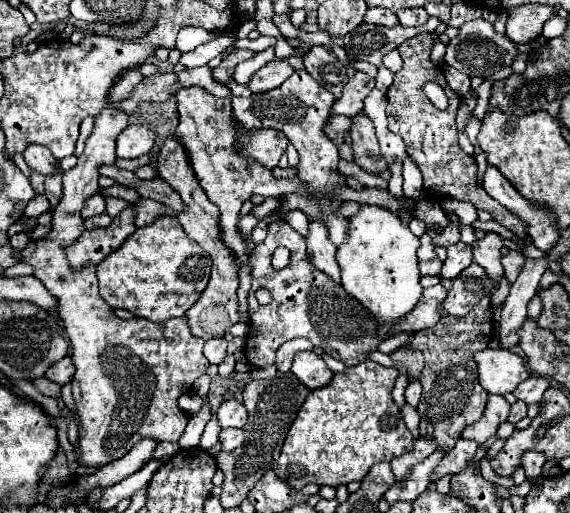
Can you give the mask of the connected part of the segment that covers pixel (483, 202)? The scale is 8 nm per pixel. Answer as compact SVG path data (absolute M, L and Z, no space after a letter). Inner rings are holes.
M420 33L398 45L402 55L404 67L394 75L394 83L388 89L388 129L400 135L408 147L408 157L420 167L424 177L424 191L428 199L442 201L442 199L458 199L468 201L476 209L484 209L492 215L492 219L506 229L510 229L516 237L528 237L528 225L510 209L494 201L480 185L478 185L478 165L474 155L466 155L458 145L458 129L456 129L456 111L462 103L460 95L448 87L442 67L430 61L432 37L430 33ZM428 81L436 81L448 95L448 109L436 109L424 95L422 87Z

